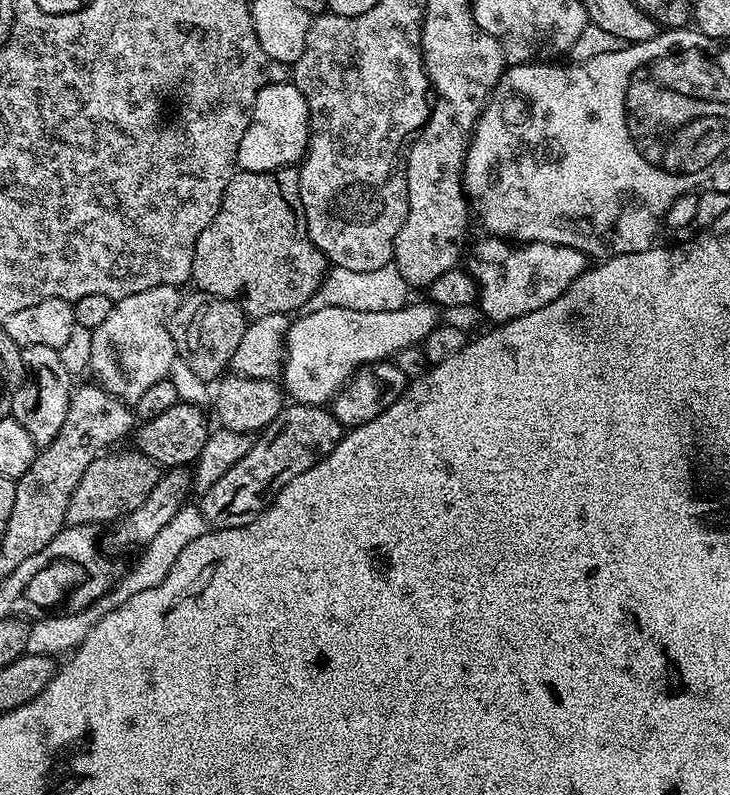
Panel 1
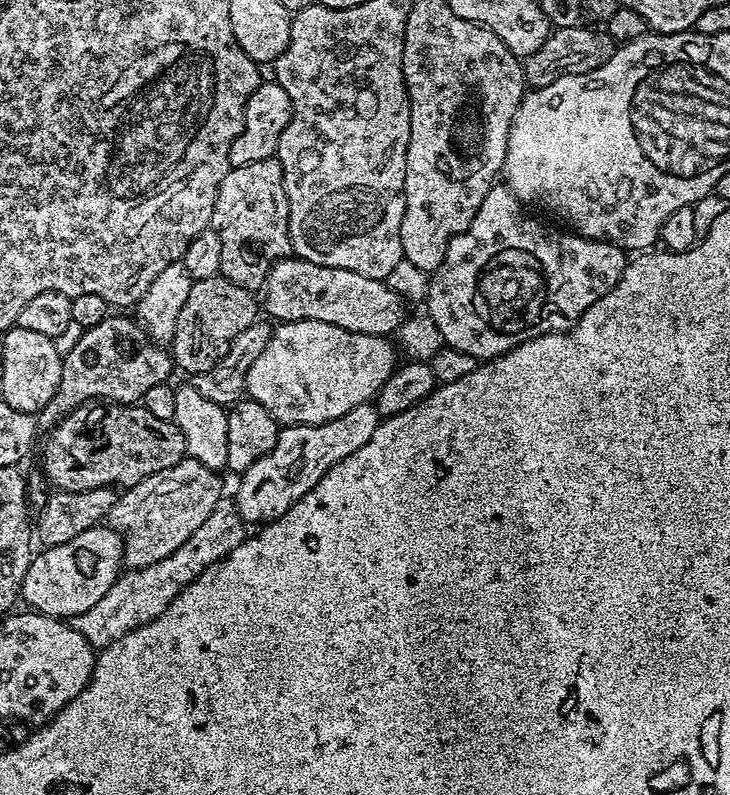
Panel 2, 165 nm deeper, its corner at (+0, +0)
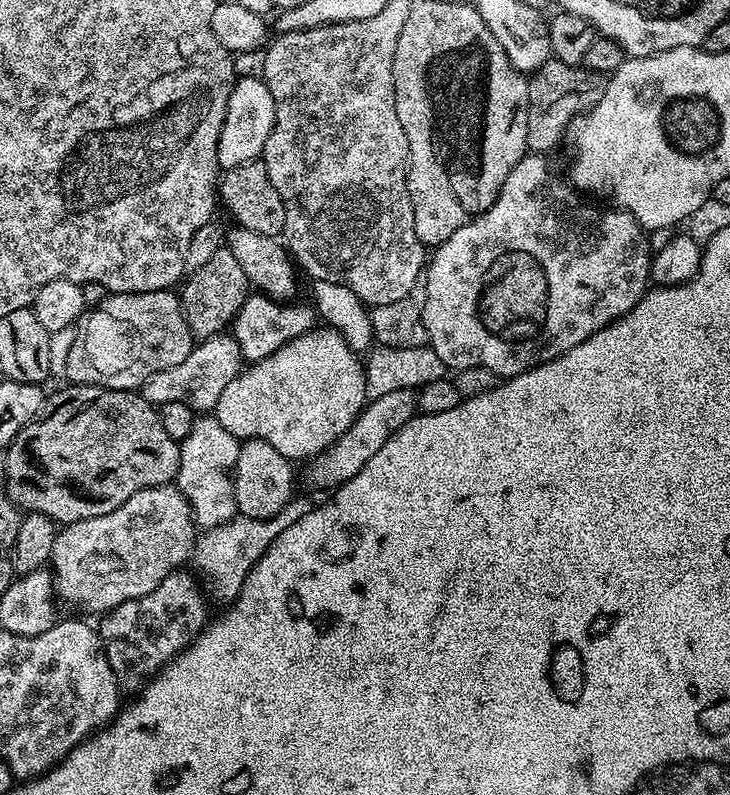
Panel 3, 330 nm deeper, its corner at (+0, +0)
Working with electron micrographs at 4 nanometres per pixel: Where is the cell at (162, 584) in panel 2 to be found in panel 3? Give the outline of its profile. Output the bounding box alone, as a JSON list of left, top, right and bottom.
[190,498,309,602]

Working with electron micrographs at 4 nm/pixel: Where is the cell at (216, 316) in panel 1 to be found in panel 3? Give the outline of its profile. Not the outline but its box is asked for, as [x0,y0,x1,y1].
[180,246,250,340]

